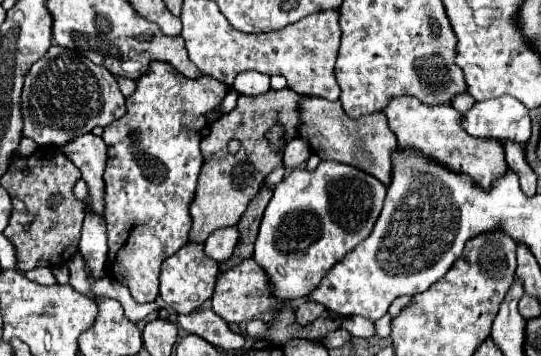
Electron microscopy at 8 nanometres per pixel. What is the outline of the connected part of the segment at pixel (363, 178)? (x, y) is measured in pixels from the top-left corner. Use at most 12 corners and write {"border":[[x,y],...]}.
{"border":[[335,161],[275,187],[255,241],[277,297],[371,235],[385,185]]}

